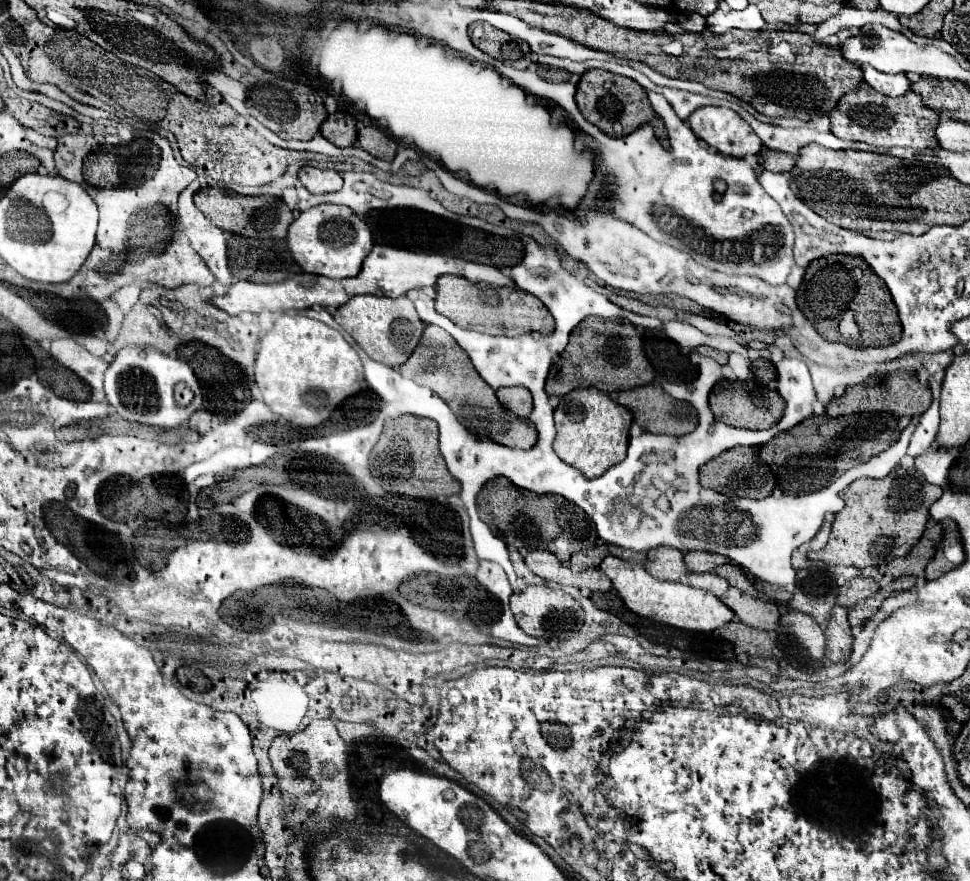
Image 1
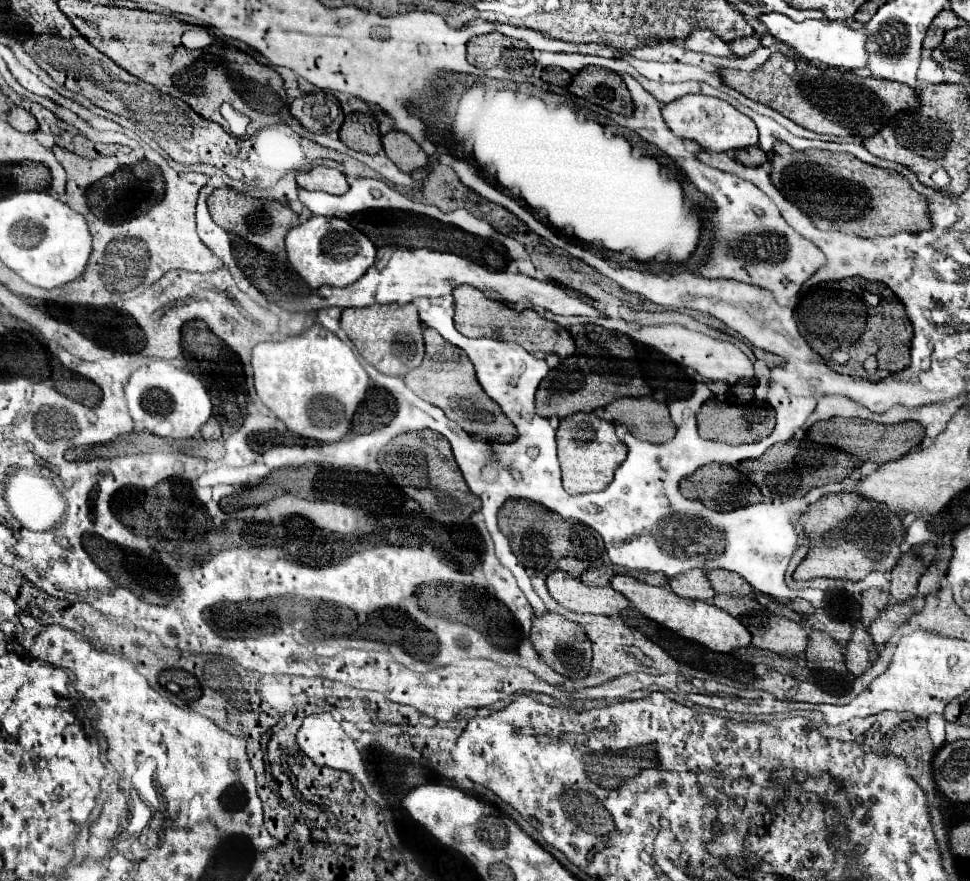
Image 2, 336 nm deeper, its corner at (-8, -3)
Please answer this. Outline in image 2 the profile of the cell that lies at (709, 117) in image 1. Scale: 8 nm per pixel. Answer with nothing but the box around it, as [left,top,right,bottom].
[661,94,757,152]

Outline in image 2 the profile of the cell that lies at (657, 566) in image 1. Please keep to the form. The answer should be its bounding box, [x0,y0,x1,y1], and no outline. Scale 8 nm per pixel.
[669,570,715,602]

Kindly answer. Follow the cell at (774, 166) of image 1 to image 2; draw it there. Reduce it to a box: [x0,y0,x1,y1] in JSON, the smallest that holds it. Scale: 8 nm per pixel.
[735,146,769,166]

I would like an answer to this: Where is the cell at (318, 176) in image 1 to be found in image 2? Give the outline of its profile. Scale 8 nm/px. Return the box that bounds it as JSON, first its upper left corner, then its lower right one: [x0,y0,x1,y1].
[297,166,349,196]

